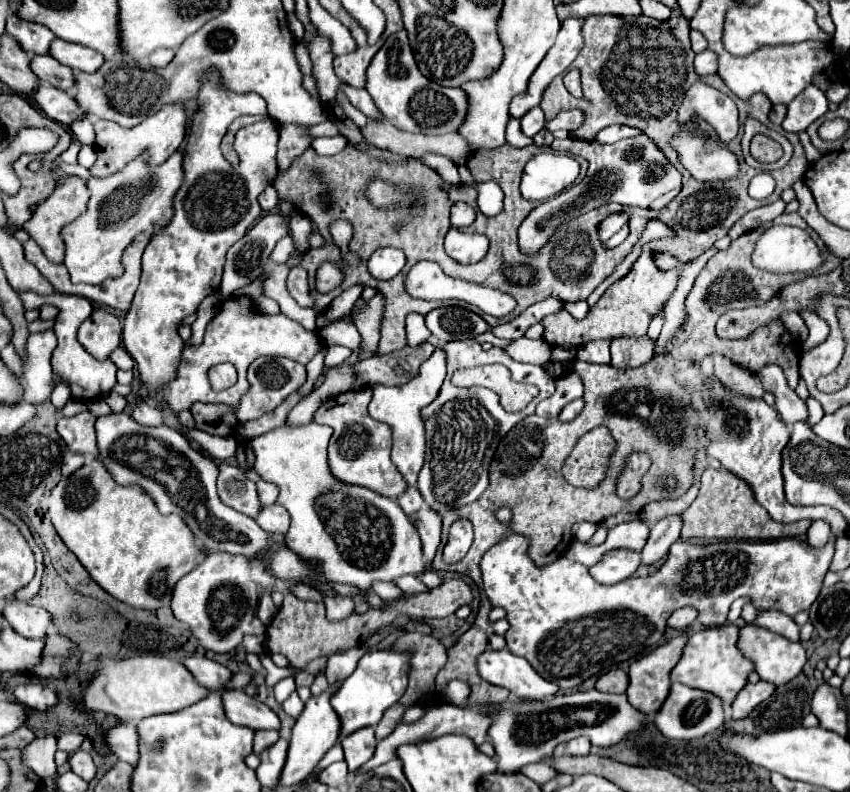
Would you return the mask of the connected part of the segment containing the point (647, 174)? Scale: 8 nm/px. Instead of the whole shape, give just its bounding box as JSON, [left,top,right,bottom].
[519,135,681,257]

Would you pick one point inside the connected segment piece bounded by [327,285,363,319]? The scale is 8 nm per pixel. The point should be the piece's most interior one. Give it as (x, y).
(342, 304)

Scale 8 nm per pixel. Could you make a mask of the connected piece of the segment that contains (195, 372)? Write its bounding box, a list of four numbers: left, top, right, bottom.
[159,297,323,413]

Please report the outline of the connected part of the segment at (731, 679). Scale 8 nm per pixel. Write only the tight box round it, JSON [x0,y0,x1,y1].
[671,625,753,703]

